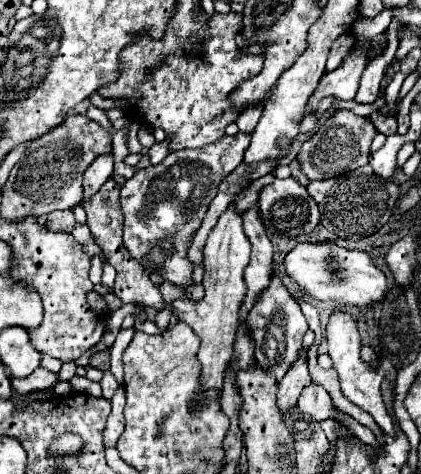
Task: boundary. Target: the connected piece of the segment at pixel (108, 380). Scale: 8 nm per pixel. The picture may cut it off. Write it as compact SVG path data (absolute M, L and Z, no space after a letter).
M106 370L106 372L104 372L104 378L102 378L100 386L102 386L102 396L110 400L110 398L114 396L116 388L118 388L118 382L116 382L116 378L112 376L112 372L110 372L110 370Z

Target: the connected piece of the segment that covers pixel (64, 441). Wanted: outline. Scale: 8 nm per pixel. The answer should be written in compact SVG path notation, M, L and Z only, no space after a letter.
M62 434L62 436L58 436L52 442L50 452L56 452L56 454L76 454L76 452L80 452L80 448L82 448L80 436L76 436L76 434Z

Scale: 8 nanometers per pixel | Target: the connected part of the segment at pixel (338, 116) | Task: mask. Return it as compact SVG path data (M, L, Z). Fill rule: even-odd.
M336 110L318 132L314 132L306 142L302 142L296 160L300 162L300 170L308 176L308 180L334 178L368 164L370 142L376 134L378 130L368 118L356 116L352 110Z

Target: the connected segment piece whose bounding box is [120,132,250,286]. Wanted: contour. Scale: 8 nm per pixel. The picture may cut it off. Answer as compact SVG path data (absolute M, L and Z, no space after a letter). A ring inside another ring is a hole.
M238 132L236 136L222 136L202 148L170 152L160 164L138 170L138 174L130 178L120 192L120 206L124 212L124 244L130 254L142 262L144 254L148 254L156 242L162 246L174 242L174 254L164 262L164 276L178 286L188 286L192 282L192 266L186 258L188 242L200 226L210 200L216 196L218 184L242 162L248 144L250 134Z

